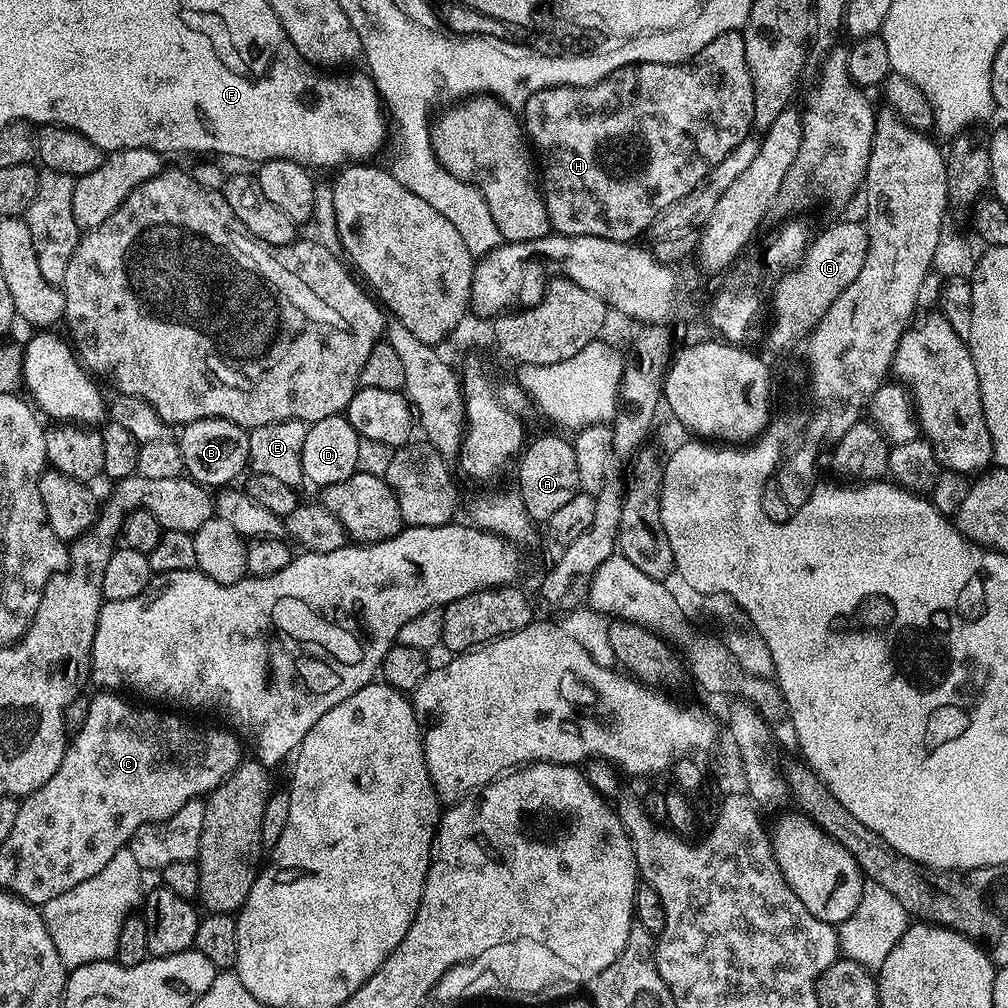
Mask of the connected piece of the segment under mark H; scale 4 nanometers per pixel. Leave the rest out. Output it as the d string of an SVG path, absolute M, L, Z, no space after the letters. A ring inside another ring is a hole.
M727 32L718 38L714 38L714 42L710 42L710 46L706 46L700 51L693 60L688 60L685 64L663 64L662 62L646 62L645 64L629 64L626 68L619 68L617 72L611 72L606 79L600 80L597 84L591 84L588 88L547 88L538 94L530 97L522 109L522 123L524 131L534 149L535 155L538 157L539 167L542 169L542 191L544 201L546 202L546 210L548 217L552 223L552 232L562 236L597 236L598 238L606 238L607 240L626 240L635 241L636 236L640 236L652 224L652 219L659 212L667 213L671 209L674 202L678 202L678 198L682 198L686 194L690 194L690 190L694 190L703 184L704 180L710 174L710 170L714 166L718 166L718 162L722 162L722 158L726 158L726 154L730 154L730 150L734 150L734 146L738 146L738 142L742 142L754 128L754 86L750 78L750 66L746 62L746 46L744 45L744 37L740 32Z

